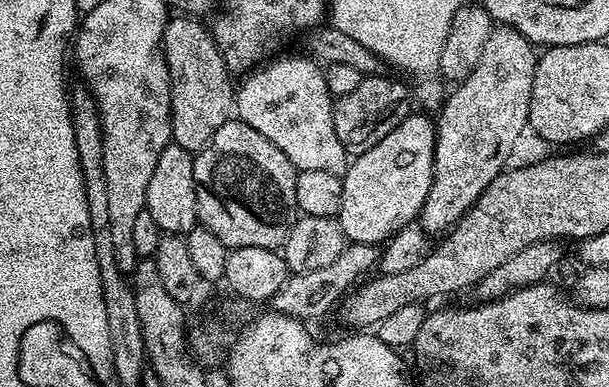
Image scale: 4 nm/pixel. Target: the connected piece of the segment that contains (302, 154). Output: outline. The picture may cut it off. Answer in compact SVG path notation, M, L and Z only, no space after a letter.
M309 56L302 58L275 57L265 64L249 71L236 86L236 114L248 128L256 128L260 136L272 140L284 156L298 170L315 170L316 172L332 172L339 176L347 173L348 155L340 144L340 136L336 136L334 127L335 99L330 93L323 67Z

